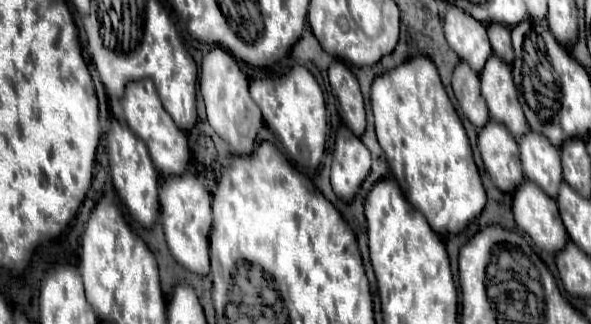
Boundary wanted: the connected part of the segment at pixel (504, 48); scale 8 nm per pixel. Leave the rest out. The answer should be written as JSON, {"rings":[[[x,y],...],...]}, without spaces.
{"rings":[[[489,24],[487,26],[487,34],[493,46],[493,52],[503,58],[507,64],[511,64],[513,60],[513,48],[511,48],[511,36],[509,36],[509,28],[503,24]]]}

